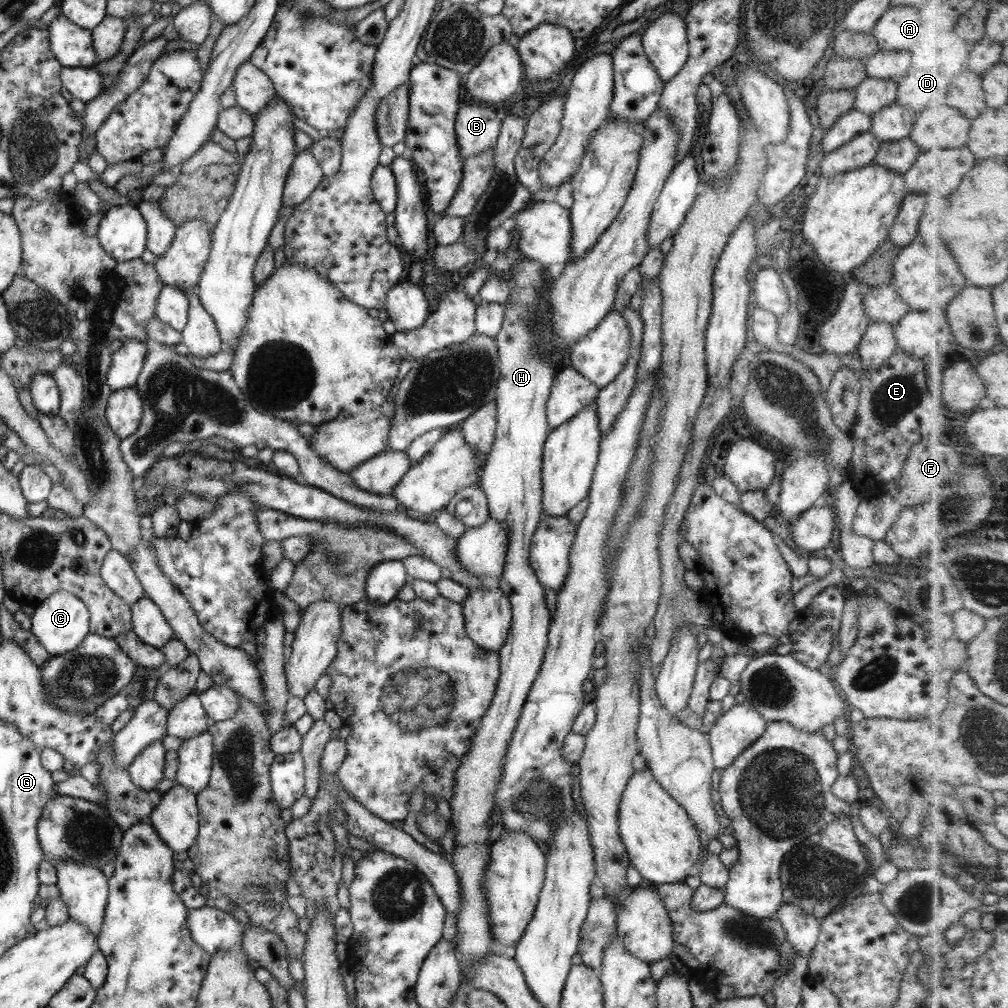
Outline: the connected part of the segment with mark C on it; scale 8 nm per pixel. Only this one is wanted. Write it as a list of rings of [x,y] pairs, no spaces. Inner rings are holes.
[[[65,590],[50,594],[44,601],[41,601],[41,604],[34,607],[29,618],[31,626],[28,631],[33,634],[50,656],[68,653],[77,648],[83,642],[83,637],[89,633],[87,607],[75,595]]]

